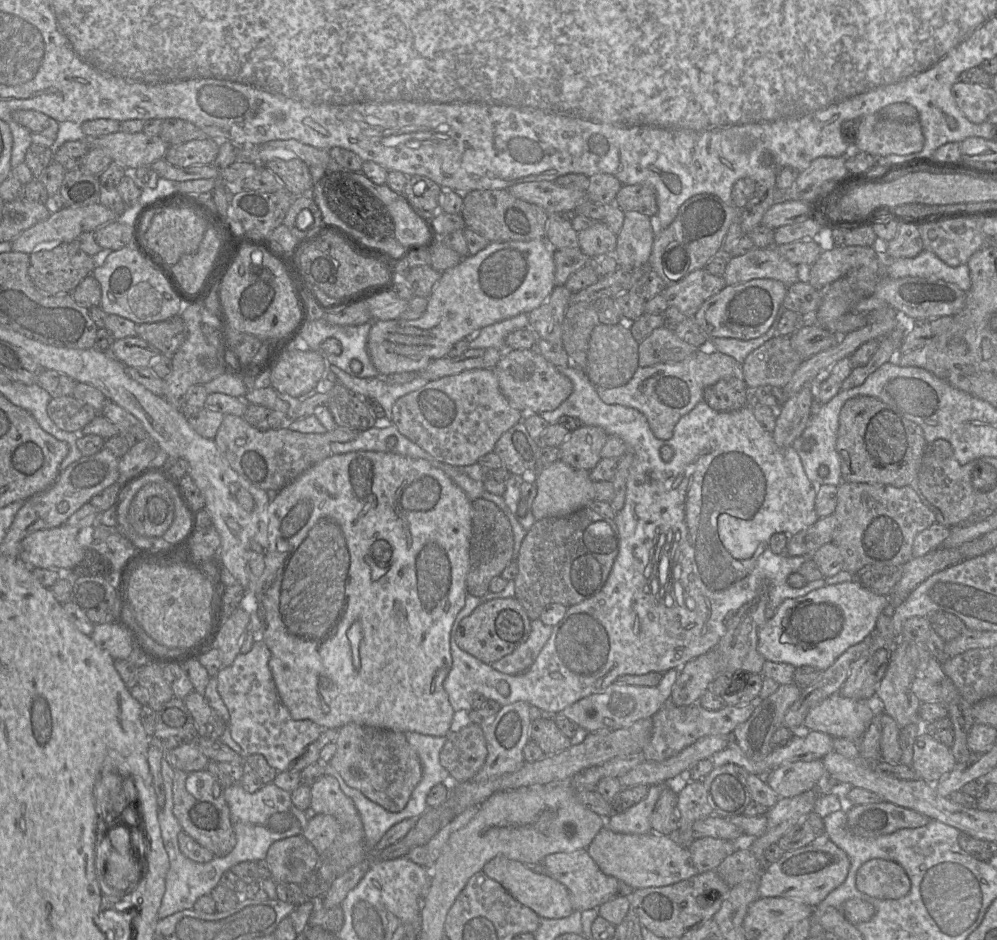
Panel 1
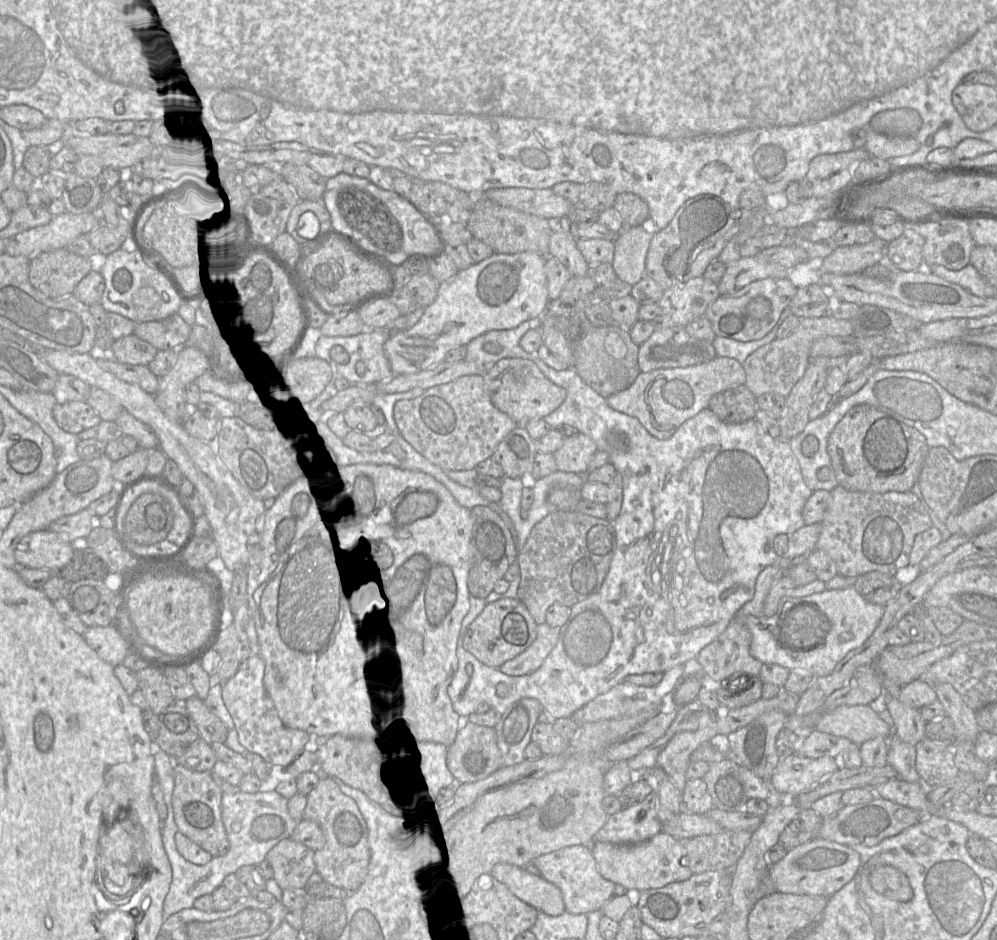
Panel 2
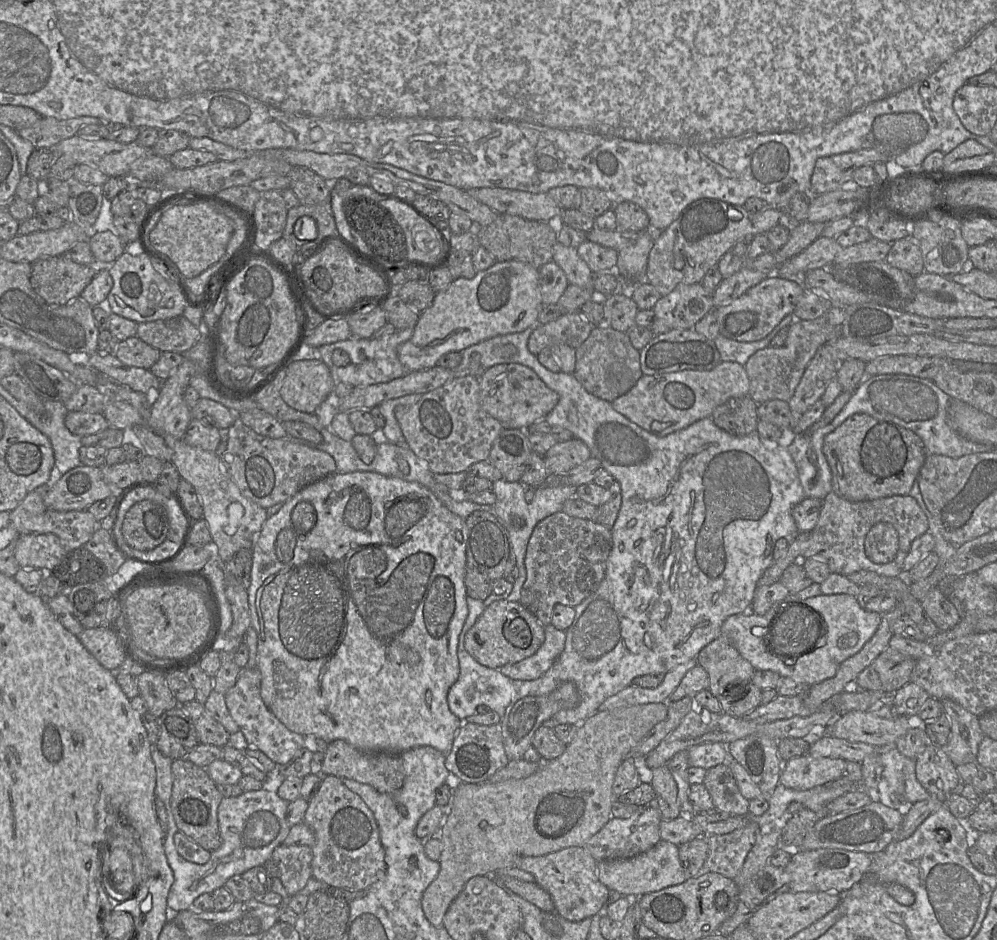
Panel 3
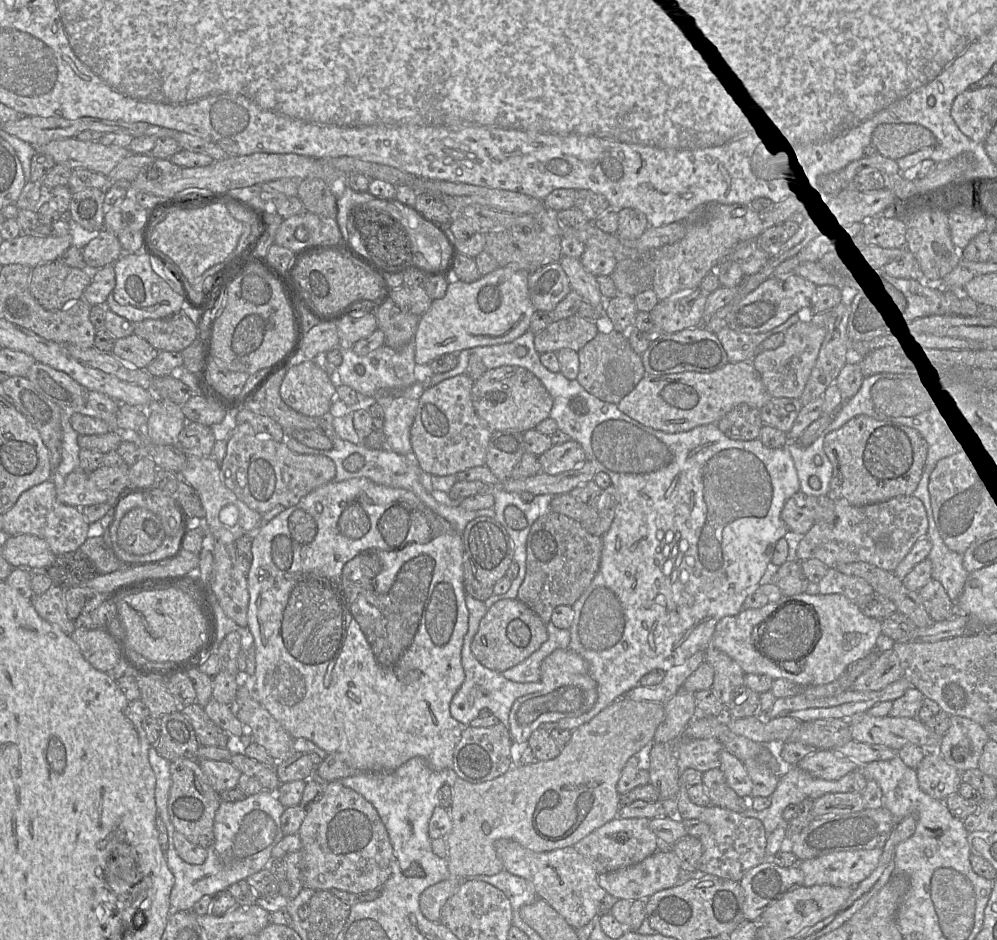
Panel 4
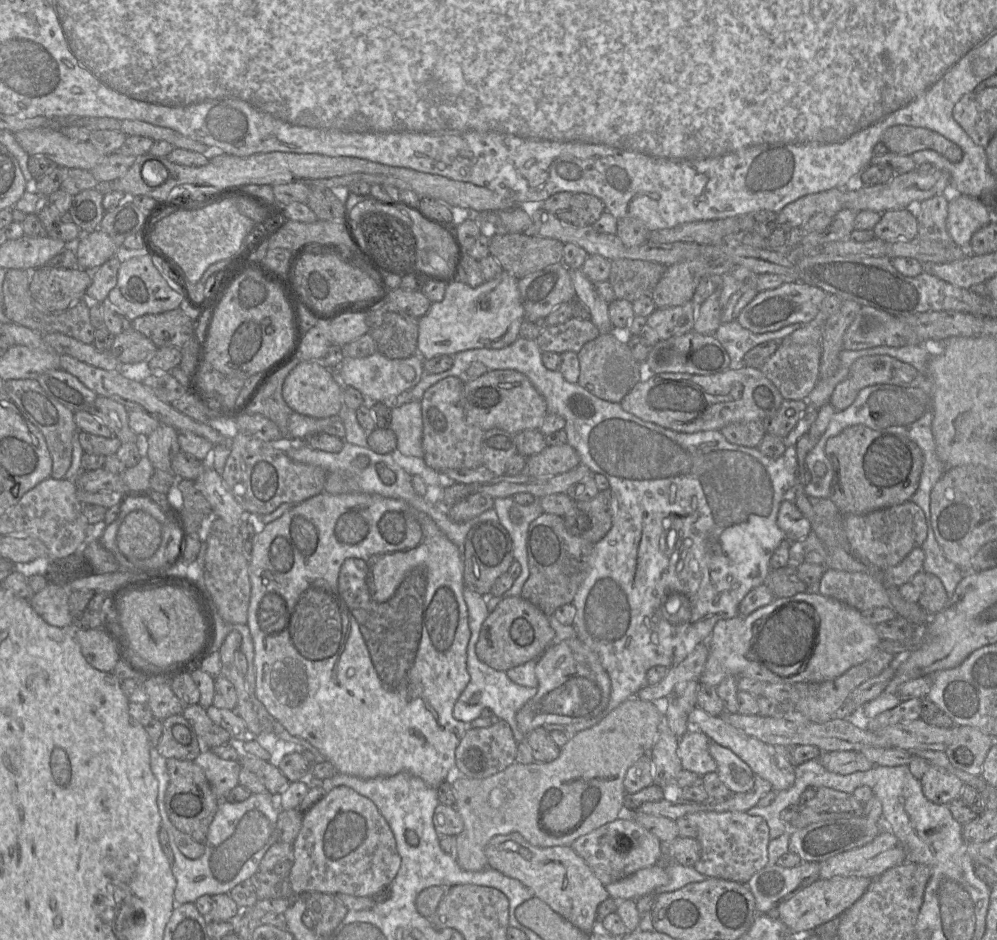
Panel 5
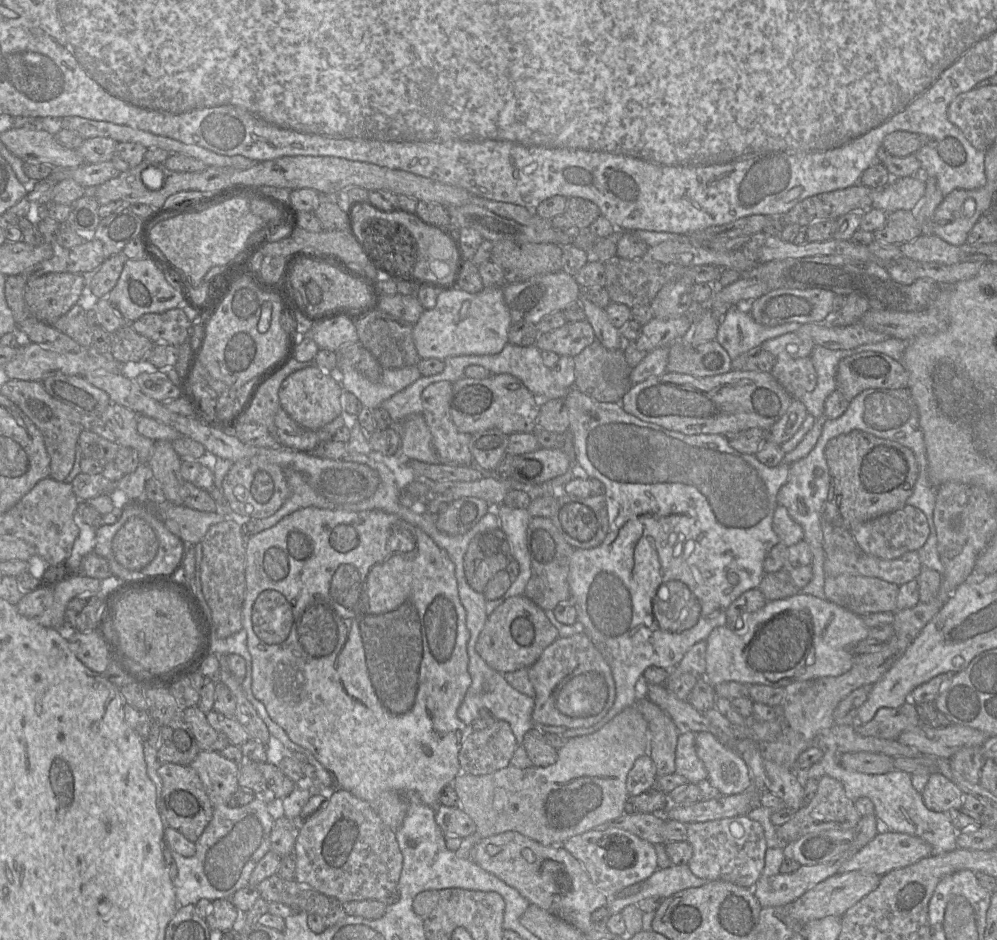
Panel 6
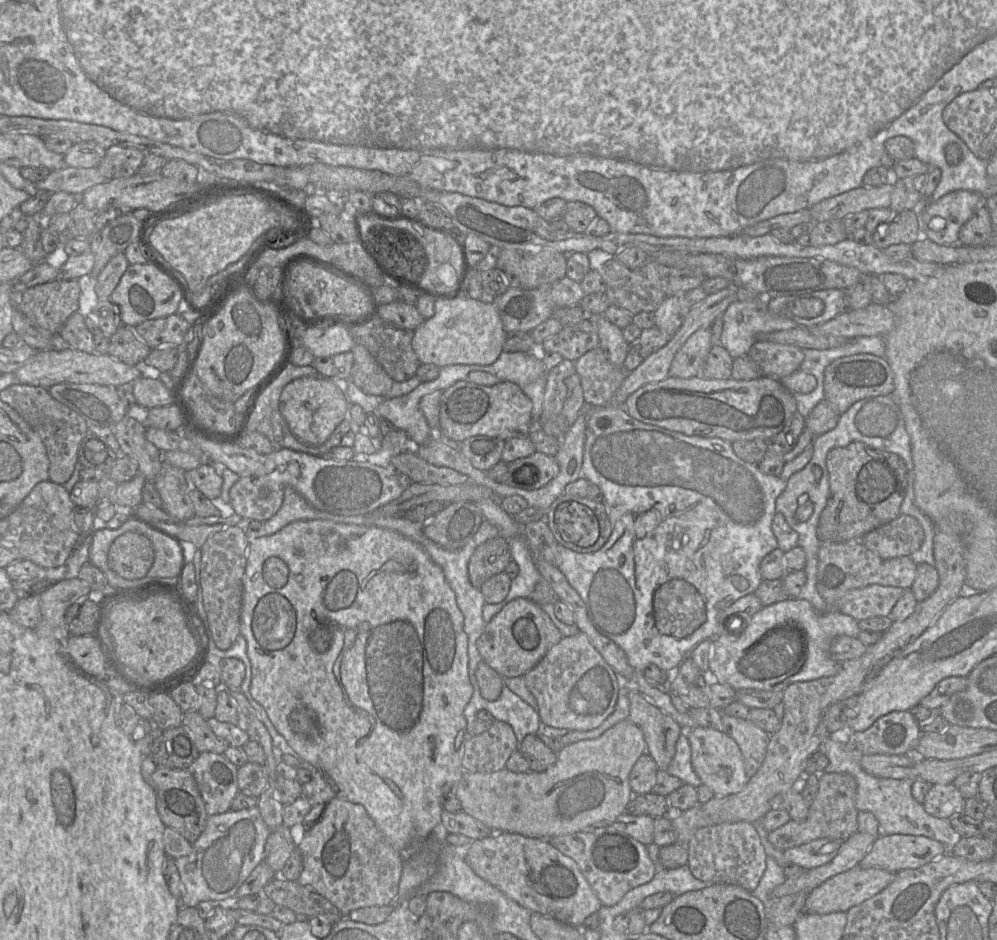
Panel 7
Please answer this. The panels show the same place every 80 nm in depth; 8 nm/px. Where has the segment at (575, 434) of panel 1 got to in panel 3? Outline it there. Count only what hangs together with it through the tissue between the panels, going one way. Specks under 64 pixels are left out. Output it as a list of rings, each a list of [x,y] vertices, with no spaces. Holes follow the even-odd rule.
[[[573,438],[559,442],[544,455],[548,477],[565,475],[585,463],[590,457],[590,449],[580,439]]]

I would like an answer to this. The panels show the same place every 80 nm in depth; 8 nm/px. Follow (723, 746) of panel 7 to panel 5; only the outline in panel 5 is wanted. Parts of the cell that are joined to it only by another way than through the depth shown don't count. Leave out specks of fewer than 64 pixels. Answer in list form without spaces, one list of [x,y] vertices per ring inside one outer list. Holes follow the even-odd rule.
[[[710,741],[709,753],[717,765],[717,774],[732,793],[743,793],[753,786],[754,773],[731,750]]]

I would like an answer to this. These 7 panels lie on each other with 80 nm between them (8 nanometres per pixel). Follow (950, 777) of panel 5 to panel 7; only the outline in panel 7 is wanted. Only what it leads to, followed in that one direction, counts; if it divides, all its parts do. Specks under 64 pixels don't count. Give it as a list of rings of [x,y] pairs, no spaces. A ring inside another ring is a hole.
[[[953,783],[931,784],[923,806],[928,814],[936,818],[950,819],[954,814],[964,812],[964,801]]]

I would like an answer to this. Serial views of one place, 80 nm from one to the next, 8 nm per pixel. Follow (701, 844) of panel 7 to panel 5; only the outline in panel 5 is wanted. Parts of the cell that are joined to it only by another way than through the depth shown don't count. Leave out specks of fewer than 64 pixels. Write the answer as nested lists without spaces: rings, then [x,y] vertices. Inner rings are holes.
[[[735,811],[695,812],[684,817],[698,829],[696,839],[700,844],[700,858],[693,867],[707,878],[747,884],[756,872],[768,864],[769,829],[761,817]]]

